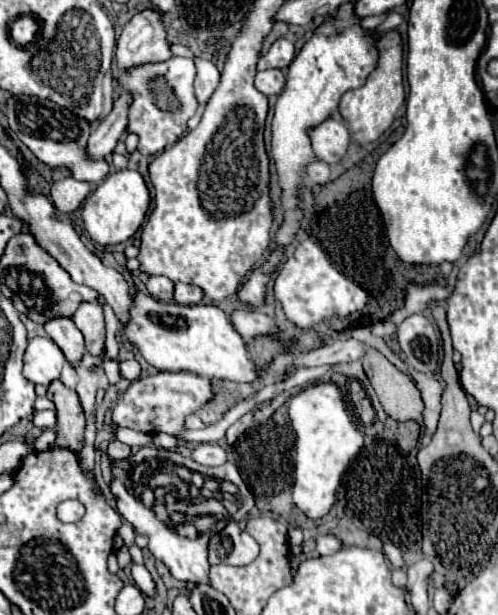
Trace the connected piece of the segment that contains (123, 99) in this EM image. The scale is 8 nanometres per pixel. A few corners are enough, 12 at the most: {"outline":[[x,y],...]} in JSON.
{"outline":[[121,94],[113,110],[89,138],[91,158],[107,158],[129,124],[131,94]]}

